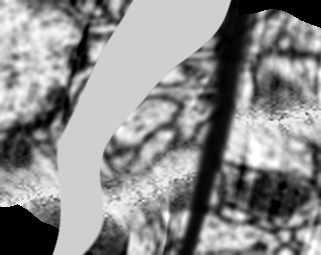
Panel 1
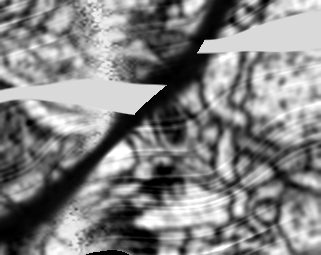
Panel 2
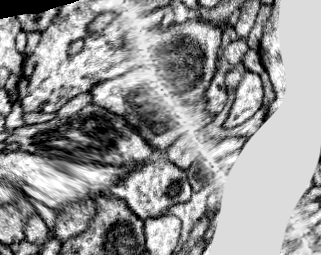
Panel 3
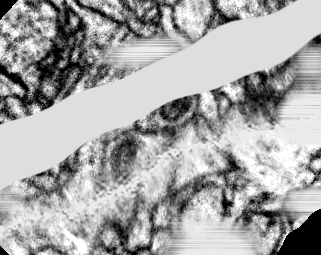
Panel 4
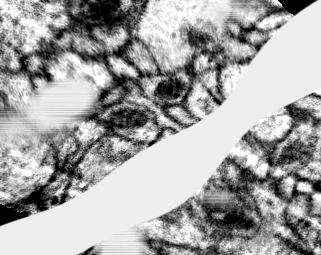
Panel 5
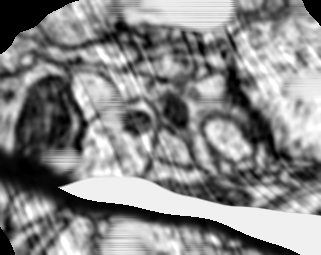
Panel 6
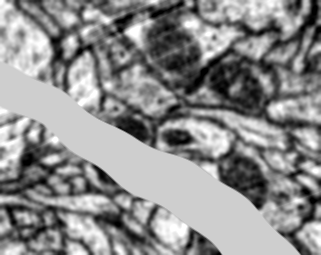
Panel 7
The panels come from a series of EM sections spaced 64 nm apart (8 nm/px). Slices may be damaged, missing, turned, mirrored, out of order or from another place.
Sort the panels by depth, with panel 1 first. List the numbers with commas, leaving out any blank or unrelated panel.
1, 6, 3, 7, 2, 5, 4

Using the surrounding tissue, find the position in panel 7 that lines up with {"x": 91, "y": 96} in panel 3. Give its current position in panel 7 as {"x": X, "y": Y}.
{"x": 233, "y": 45}

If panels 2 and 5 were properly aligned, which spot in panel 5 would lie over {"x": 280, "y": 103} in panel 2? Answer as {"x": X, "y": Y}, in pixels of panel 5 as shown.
{"x": 35, "y": 1}

